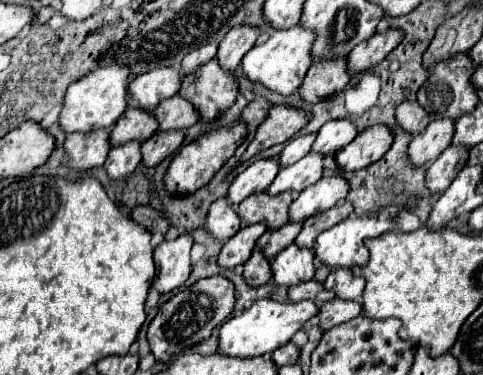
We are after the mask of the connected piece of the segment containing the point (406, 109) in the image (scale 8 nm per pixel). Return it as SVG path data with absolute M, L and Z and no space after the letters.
M404 100L396 110L396 118L400 126L410 134L420 134L430 122L430 116L416 100Z

